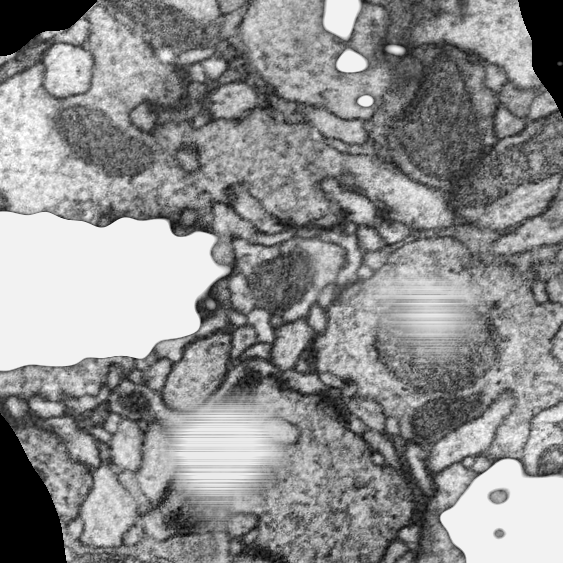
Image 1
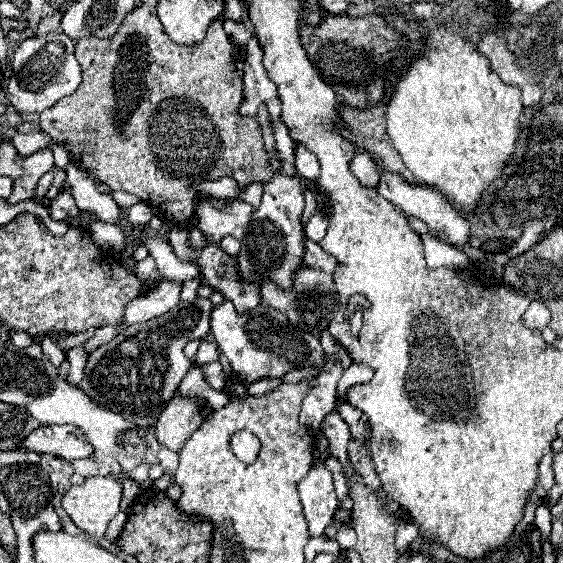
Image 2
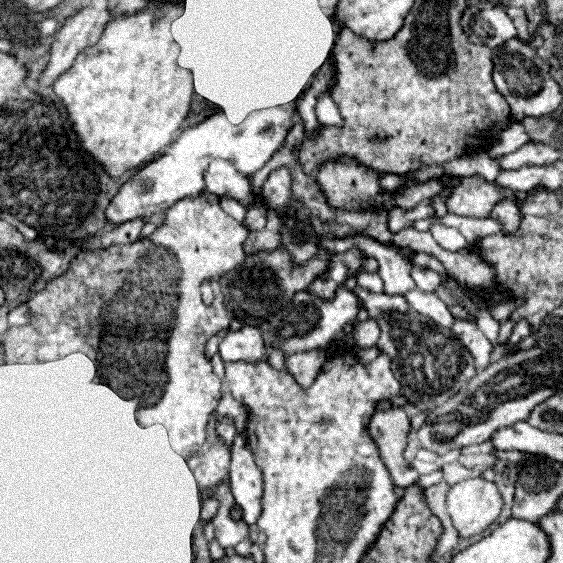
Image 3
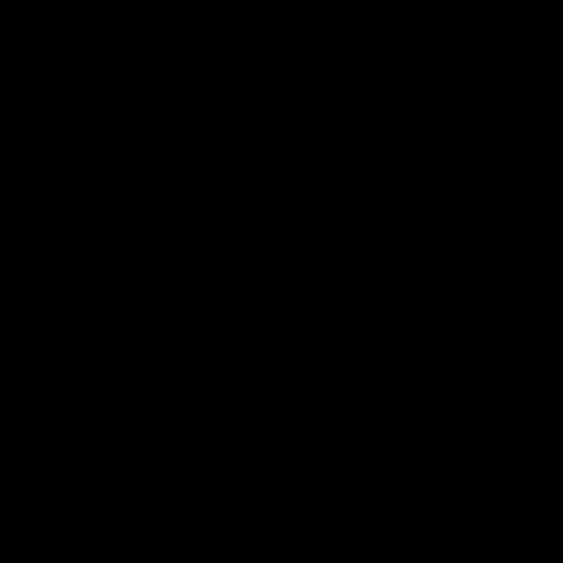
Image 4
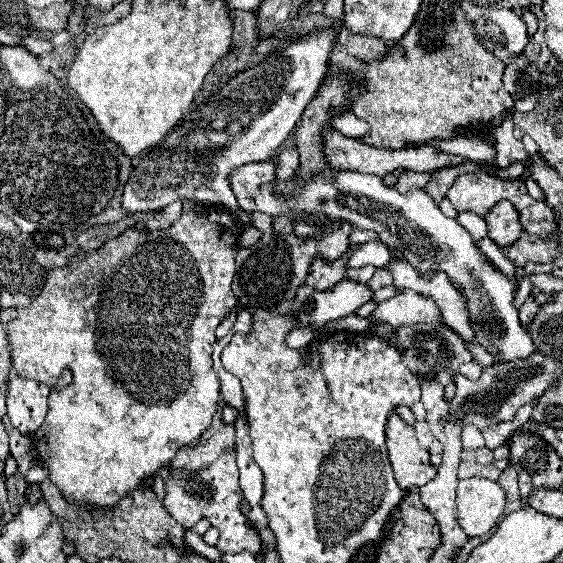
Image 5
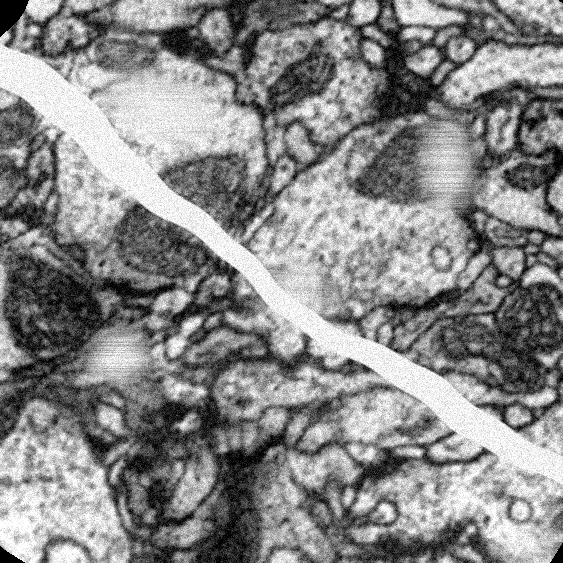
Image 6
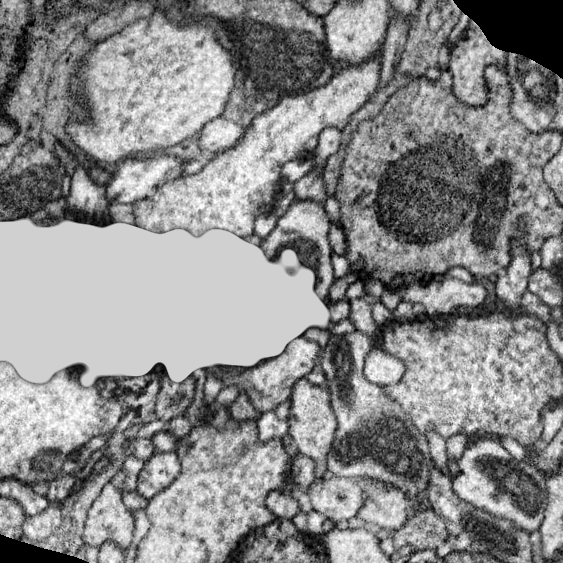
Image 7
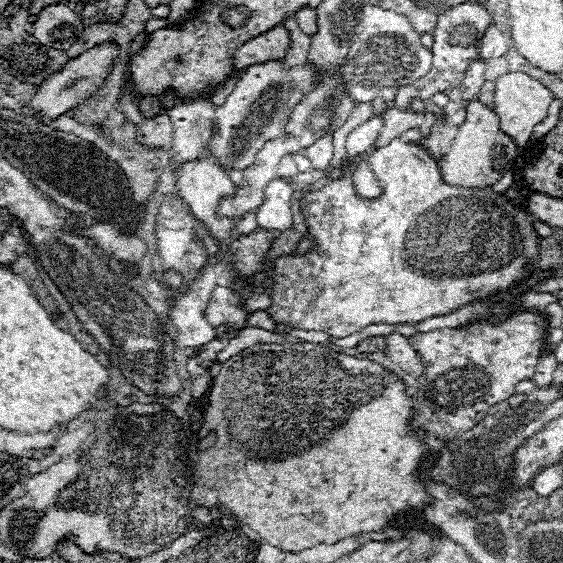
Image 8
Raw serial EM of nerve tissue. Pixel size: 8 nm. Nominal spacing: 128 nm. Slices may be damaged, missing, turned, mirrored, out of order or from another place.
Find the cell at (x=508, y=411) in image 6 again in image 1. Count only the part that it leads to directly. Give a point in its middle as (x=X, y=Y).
(x=237, y=526)

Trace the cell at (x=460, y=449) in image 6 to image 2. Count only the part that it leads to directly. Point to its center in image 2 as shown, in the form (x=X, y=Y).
(x=63, y=208)

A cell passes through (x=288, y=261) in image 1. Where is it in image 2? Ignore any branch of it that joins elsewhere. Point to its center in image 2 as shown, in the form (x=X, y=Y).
(x=272, y=247)

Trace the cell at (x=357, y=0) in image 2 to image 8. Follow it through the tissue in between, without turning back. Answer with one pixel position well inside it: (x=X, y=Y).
(x=12, y=245)

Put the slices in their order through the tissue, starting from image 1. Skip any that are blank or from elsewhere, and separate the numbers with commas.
1, 7, 2, 3, 5, 8, 6

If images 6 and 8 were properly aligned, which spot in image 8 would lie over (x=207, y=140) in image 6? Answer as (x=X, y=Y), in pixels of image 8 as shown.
(x=337, y=426)

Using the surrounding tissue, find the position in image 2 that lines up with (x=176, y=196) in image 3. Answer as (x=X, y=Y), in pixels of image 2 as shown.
(x=386, y=196)

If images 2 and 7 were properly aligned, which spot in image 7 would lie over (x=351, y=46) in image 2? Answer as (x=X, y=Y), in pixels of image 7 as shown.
(x=311, y=37)

